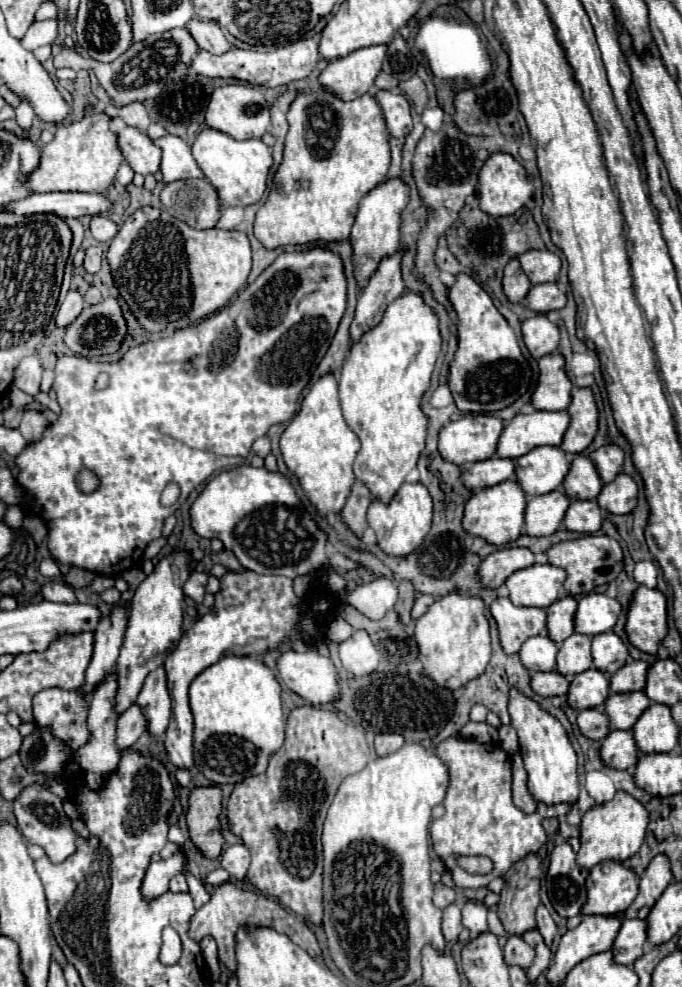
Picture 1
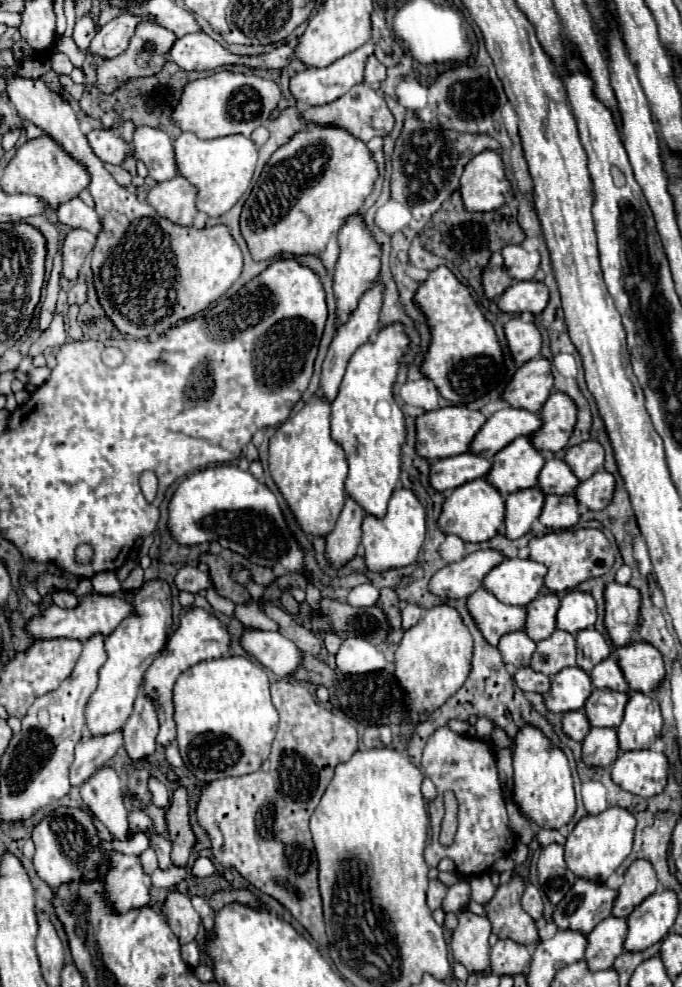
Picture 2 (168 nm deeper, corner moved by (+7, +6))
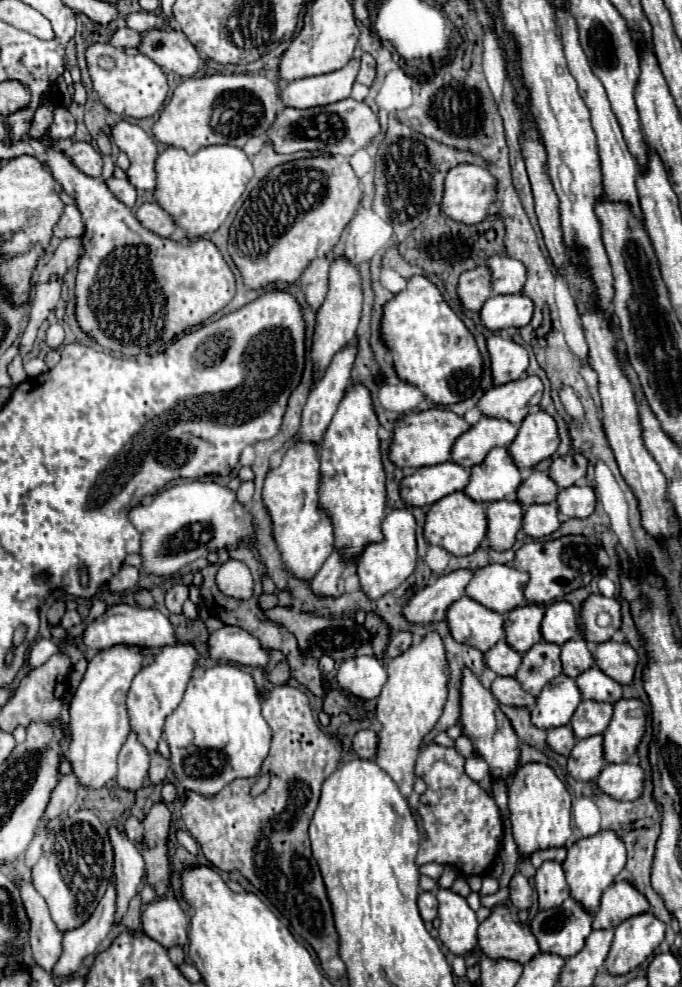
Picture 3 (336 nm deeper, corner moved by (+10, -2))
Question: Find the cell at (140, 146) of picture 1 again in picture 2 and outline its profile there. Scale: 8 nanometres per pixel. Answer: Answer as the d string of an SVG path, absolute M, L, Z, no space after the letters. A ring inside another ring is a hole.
M105 128L91 130L87 134L87 140L89 140L89 146L95 152L95 156L101 158L101 162L121 164L125 160L125 156L131 152L131 144L127 144L113 130L105 130Z

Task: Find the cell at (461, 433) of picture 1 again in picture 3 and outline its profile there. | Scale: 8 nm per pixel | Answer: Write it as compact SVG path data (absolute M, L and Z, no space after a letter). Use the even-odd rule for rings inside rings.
M430 408L424 412L406 414L394 424L394 442L390 446L390 458L400 468L410 468L410 466L422 468L422 466L448 462L454 442L468 428L470 424L462 416L456 416L452 410L446 410L446 408Z

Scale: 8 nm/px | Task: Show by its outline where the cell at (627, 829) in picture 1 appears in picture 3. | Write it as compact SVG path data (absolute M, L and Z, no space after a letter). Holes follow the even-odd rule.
M600 830L594 836L586 836L586 838L576 840L568 848L566 860L562 862L572 898L578 900L588 912L596 912L600 906L602 892L614 882L616 874L624 868L624 862L626 862L624 842L620 842L620 838L616 838L614 830Z

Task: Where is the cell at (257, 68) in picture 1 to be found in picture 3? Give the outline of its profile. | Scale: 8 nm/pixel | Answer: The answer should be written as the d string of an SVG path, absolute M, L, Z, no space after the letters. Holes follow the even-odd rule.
M180 30L144 32L138 50L152 58L160 68L174 72L182 78L194 76L202 66L202 58L196 46L192 46L192 42Z

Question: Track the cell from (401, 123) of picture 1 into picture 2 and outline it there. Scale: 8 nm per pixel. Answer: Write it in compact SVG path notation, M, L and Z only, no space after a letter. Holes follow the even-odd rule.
M357 84L353 86L347 94L343 94L341 98L323 104L323 106L311 106L303 112L299 112L299 118L303 122L313 122L313 124L321 124L321 126L335 126L335 128L343 128L349 134L353 134L357 140L361 142L369 142L375 136L387 136L393 130L393 114L389 112L385 98L381 92L369 88L367 84Z

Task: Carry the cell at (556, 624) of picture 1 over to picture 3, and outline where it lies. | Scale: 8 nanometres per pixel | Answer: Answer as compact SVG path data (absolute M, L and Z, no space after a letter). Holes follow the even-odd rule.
M528 604L522 608L514 608L506 614L506 642L520 654L528 652L536 642L542 640L542 620L542 606Z

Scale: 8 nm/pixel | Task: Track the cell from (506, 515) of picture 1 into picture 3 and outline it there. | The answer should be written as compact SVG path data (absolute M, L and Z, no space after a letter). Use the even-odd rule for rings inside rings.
M464 492L448 494L448 498L442 498L436 502L428 514L426 514L426 524L424 524L424 536L430 544L446 548L454 556L468 556L472 554L480 542L486 538L488 532L488 516L486 516L486 506L468 498Z

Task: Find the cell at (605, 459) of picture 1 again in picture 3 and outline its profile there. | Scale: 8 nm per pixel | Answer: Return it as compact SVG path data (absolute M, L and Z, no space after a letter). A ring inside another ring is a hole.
M566 454L560 456L552 462L550 466L550 476L558 484L558 488L570 488L584 480L588 470L588 460L582 454Z

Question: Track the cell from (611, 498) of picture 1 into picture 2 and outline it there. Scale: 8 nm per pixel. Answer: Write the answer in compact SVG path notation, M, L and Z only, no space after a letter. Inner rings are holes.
M601 470L587 478L585 482L579 482L579 486L575 488L575 498L581 506L589 510L603 510L611 502L613 490L615 490L613 476Z

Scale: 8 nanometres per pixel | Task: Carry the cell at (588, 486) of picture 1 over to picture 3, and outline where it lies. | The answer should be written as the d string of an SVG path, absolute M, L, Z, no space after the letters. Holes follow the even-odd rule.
M534 472L530 478L522 482L522 486L516 492L516 498L522 506L530 504L550 504L556 502L560 488L546 472Z

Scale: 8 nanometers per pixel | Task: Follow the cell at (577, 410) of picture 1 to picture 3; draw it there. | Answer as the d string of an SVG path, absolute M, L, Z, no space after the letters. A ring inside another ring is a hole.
M536 408L524 418L516 440L508 446L508 450L516 466L524 470L534 468L538 462L554 456L558 446L560 438L554 418L542 408Z

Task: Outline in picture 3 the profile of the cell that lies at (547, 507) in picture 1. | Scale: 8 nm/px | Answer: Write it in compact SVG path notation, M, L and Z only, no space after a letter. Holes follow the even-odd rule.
M514 498L492 502L486 508L488 514L488 538L490 546L498 552L510 550L516 542L516 534L522 530L524 508Z

